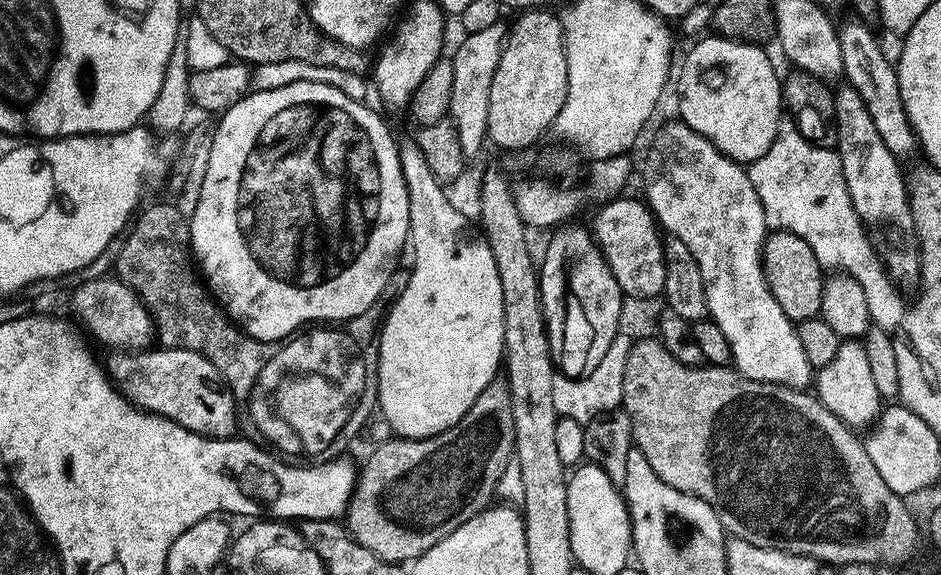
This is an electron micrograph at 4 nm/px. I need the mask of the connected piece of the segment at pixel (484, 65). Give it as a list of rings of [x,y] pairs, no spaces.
[[[496,23],[477,33],[463,37],[464,41],[450,56],[454,66],[454,84],[450,90],[448,116],[465,150],[480,150],[486,144],[488,134],[488,102],[490,100],[490,82],[498,66],[498,58],[504,49],[506,28],[503,23]]]

